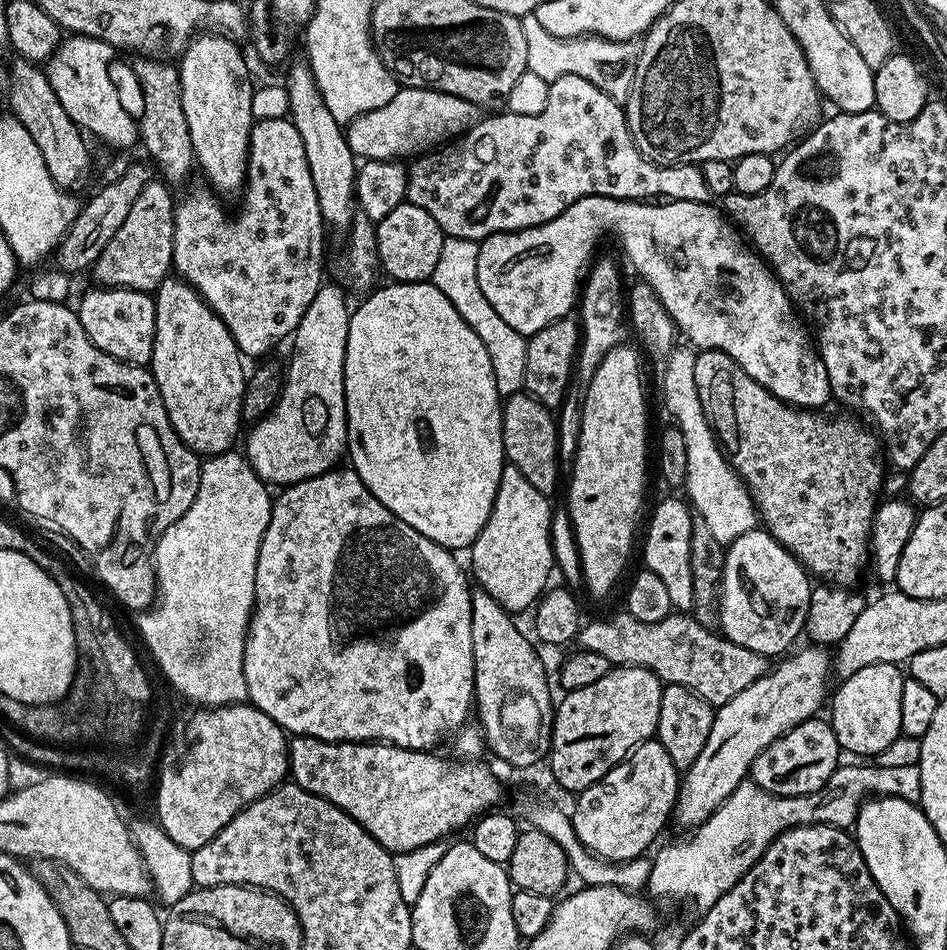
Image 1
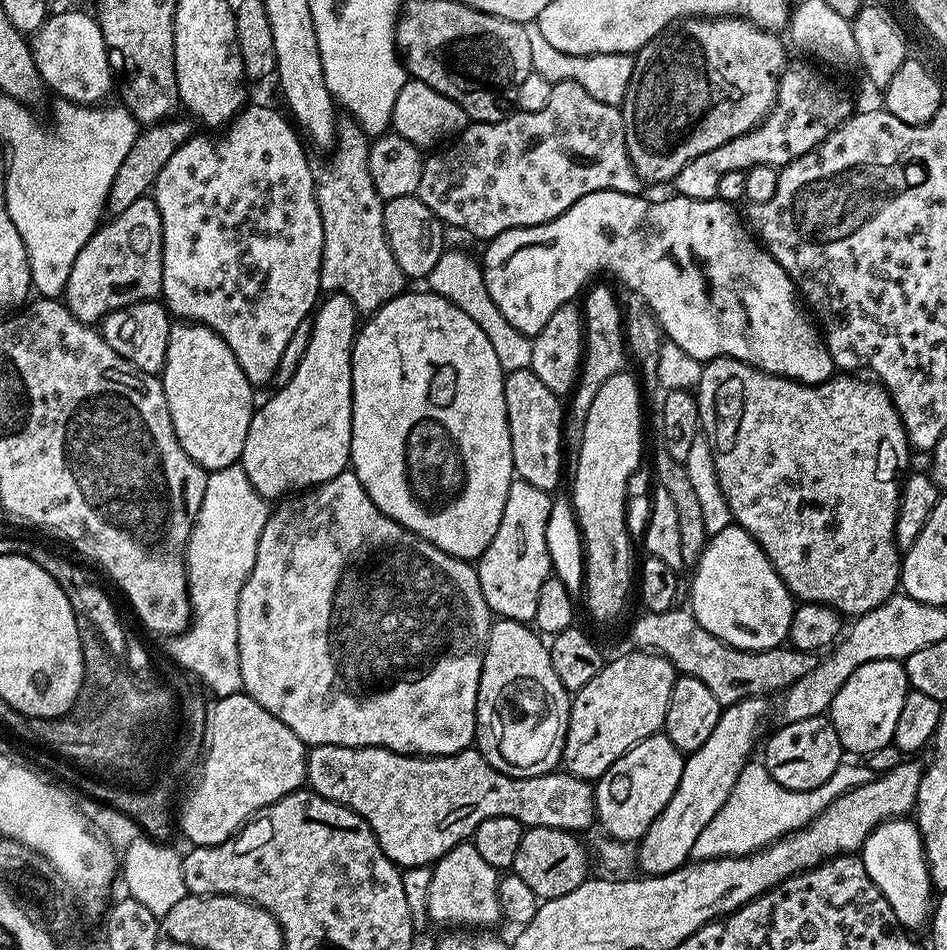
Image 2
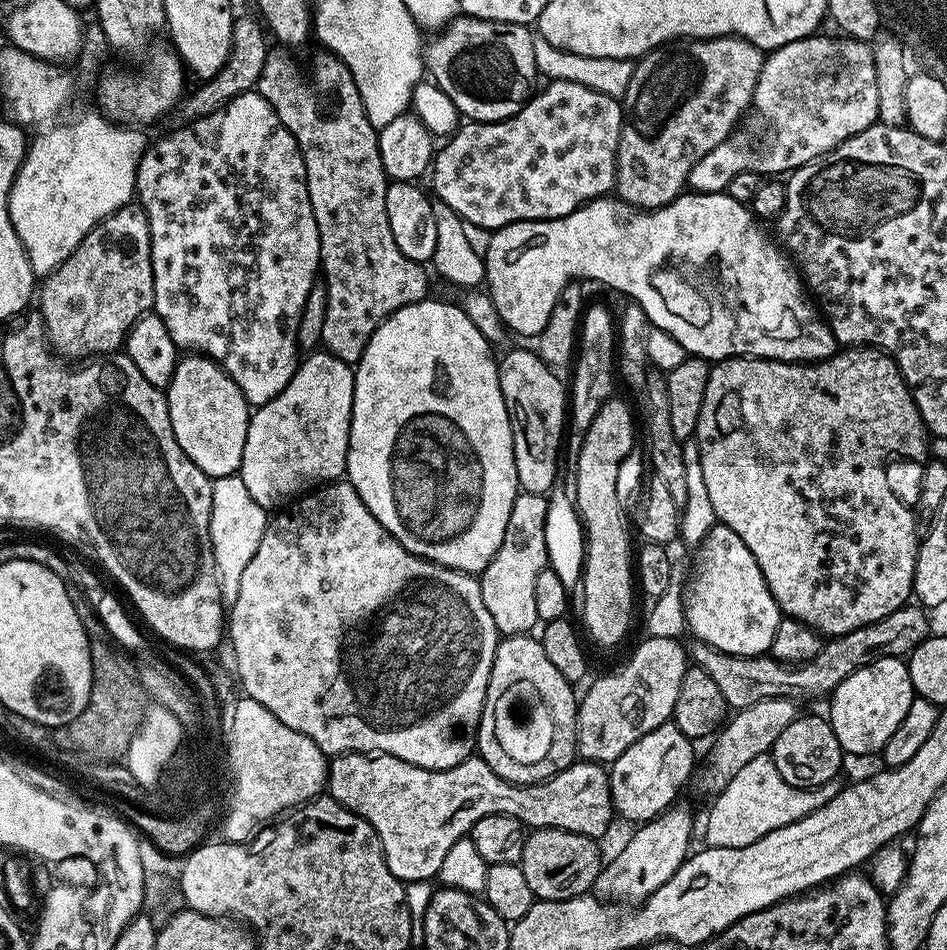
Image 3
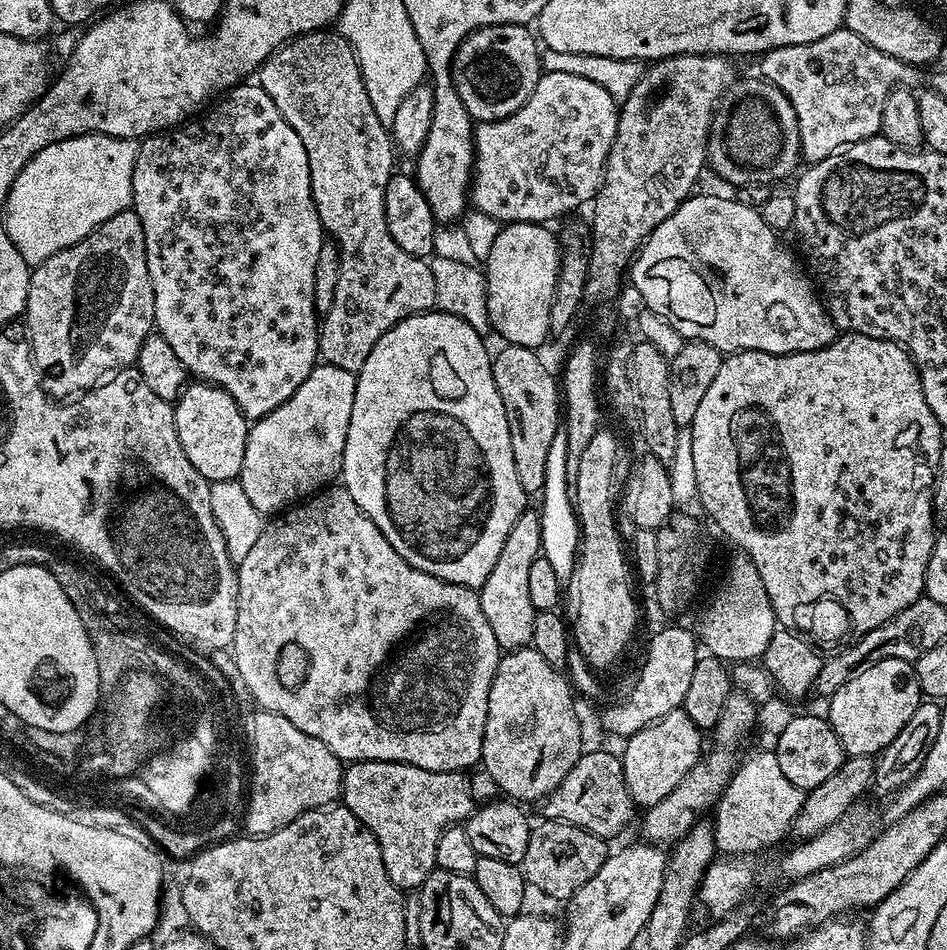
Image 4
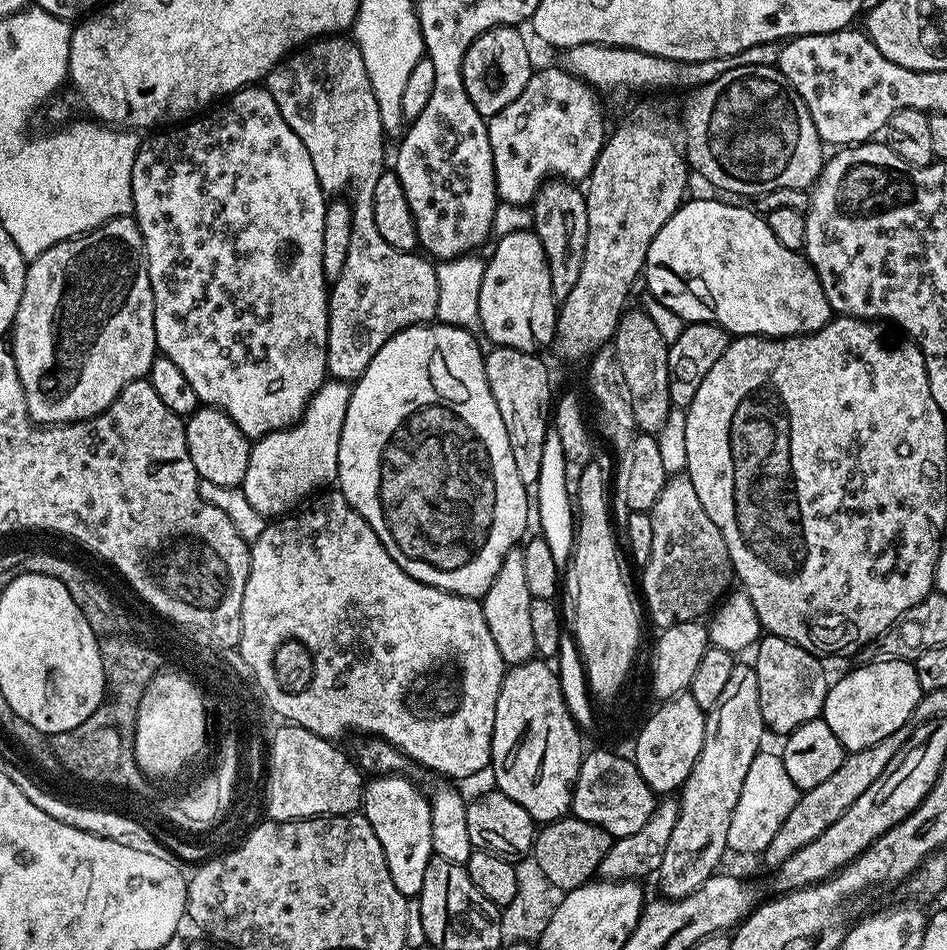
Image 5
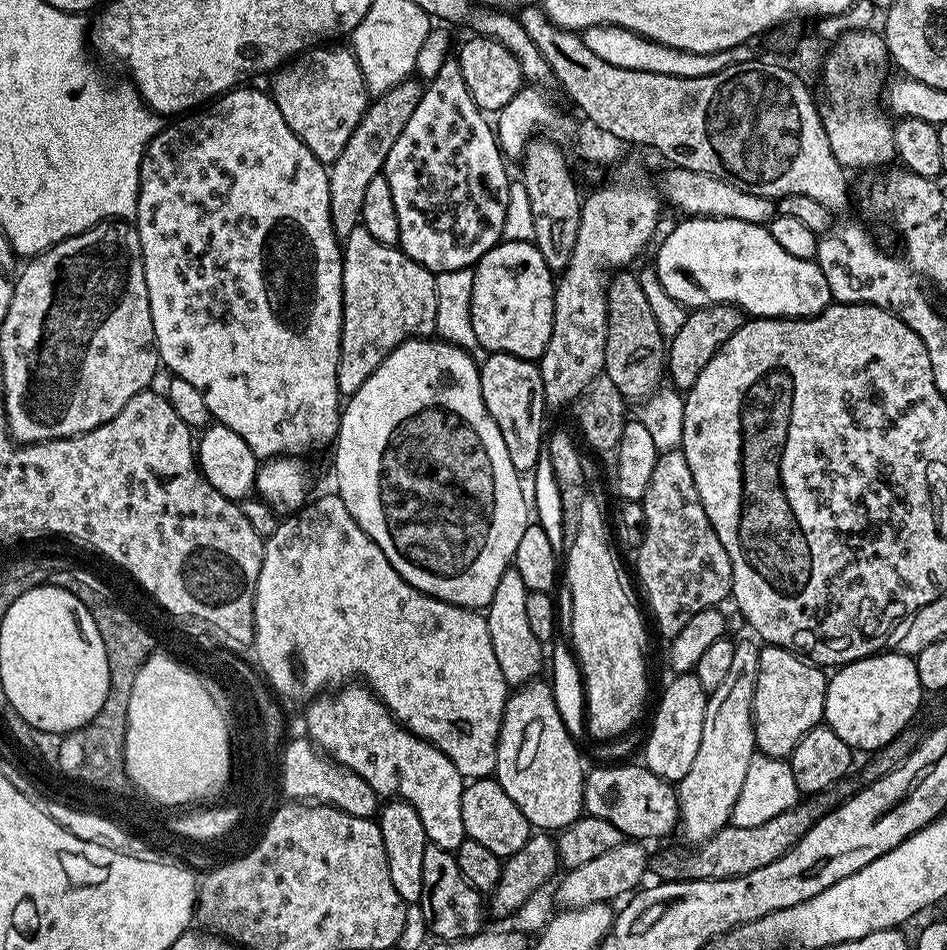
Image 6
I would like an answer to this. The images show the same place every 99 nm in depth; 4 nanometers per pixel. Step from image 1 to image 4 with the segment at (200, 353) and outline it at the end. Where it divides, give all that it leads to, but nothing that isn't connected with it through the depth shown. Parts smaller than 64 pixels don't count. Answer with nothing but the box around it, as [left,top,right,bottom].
[174,382,250,482]

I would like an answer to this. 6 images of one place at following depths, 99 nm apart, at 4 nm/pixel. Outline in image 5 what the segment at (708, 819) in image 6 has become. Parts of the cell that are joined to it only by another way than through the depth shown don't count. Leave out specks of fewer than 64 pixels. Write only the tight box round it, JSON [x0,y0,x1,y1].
[658,662,766,900]

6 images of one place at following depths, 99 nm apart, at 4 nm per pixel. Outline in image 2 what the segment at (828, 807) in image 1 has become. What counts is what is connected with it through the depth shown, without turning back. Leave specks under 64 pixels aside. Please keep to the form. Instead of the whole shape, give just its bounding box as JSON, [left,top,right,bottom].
[691,762,874,860]

